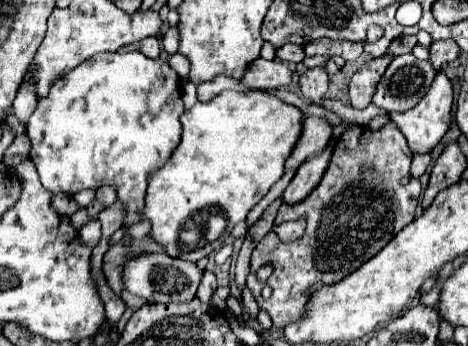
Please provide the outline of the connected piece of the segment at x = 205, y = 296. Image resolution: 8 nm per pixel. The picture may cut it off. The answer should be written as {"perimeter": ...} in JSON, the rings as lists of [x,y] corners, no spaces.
{"perimeter":[[[205,271],[205,273],[203,273],[203,279],[201,279],[201,285],[199,285],[199,293],[197,293],[199,301],[201,301],[201,303],[211,303],[211,297],[213,297],[215,289],[217,289],[215,273]]]}

